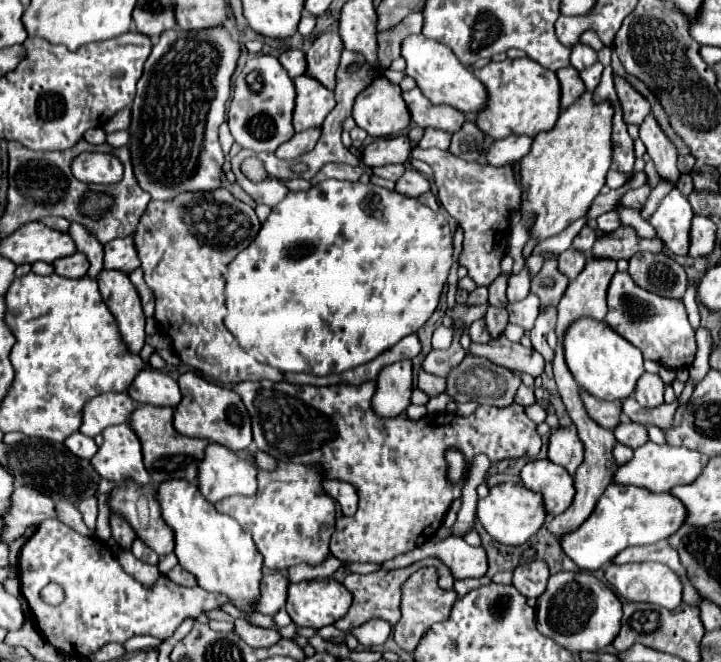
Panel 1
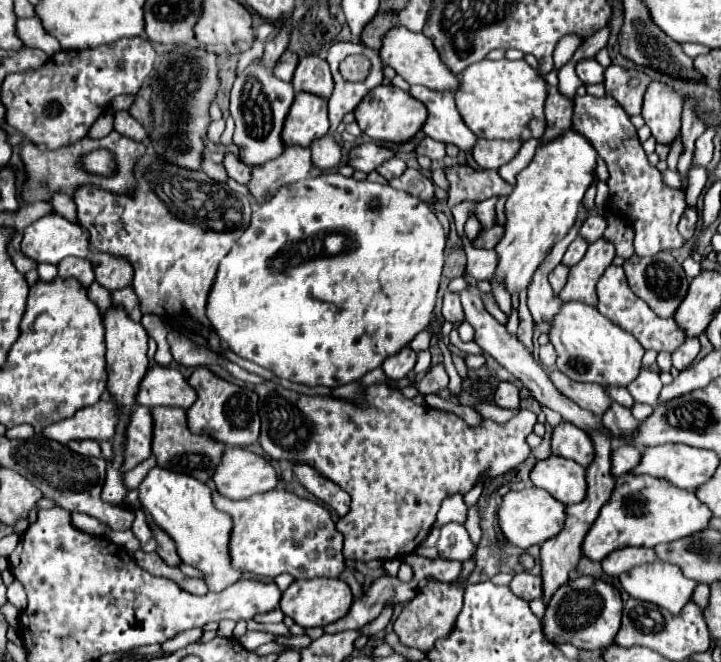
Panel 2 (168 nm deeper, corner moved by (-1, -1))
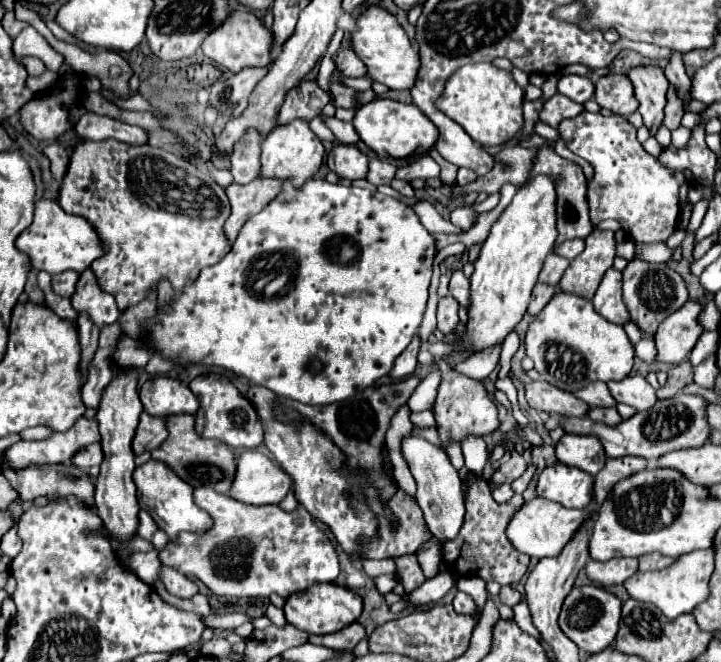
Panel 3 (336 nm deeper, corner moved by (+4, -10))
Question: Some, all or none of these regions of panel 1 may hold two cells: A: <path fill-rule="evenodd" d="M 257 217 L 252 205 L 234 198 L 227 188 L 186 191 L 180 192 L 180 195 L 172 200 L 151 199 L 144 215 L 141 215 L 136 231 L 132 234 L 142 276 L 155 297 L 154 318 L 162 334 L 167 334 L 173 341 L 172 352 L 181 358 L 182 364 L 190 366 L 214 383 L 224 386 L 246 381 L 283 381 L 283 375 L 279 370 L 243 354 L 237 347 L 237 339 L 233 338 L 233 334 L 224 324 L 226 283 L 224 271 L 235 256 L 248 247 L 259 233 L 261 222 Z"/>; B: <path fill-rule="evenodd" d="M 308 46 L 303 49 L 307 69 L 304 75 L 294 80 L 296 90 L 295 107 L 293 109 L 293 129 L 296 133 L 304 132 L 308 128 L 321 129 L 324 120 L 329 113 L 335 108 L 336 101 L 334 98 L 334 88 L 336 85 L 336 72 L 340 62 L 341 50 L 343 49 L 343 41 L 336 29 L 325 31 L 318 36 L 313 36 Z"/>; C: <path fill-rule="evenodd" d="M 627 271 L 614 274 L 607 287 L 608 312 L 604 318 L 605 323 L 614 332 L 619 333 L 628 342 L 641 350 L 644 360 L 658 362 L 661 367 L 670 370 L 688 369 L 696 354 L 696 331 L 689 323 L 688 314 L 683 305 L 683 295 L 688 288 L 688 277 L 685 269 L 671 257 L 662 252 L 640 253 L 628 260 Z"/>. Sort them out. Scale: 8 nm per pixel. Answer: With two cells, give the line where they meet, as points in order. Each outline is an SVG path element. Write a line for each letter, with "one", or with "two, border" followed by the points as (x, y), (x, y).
A: one
B: two, border (304, 75), (308, 74), (314, 77), (333, 91)
C: two, border (627, 271), (640, 287), (653, 294), (681, 300)

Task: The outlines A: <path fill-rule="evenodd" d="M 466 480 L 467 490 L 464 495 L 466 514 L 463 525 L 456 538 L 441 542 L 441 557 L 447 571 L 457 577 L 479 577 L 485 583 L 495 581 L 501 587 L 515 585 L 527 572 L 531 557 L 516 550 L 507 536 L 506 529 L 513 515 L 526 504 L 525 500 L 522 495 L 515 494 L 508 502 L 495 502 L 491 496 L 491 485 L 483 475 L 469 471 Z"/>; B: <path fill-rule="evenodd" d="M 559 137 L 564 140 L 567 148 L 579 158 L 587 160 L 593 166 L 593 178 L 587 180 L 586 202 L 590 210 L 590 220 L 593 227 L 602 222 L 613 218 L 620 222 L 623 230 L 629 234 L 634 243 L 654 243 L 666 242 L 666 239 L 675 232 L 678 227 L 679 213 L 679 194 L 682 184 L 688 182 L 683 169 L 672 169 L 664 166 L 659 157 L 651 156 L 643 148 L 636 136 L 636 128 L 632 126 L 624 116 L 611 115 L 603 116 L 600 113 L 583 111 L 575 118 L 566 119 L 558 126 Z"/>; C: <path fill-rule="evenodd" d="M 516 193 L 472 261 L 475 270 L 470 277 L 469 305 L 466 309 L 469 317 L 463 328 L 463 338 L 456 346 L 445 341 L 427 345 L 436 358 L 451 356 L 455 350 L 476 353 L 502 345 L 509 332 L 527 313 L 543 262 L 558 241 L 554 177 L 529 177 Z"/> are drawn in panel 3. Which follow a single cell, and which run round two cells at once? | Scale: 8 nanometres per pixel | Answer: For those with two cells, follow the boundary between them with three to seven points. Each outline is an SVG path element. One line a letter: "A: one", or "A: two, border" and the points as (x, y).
A: one
B: one
C: one

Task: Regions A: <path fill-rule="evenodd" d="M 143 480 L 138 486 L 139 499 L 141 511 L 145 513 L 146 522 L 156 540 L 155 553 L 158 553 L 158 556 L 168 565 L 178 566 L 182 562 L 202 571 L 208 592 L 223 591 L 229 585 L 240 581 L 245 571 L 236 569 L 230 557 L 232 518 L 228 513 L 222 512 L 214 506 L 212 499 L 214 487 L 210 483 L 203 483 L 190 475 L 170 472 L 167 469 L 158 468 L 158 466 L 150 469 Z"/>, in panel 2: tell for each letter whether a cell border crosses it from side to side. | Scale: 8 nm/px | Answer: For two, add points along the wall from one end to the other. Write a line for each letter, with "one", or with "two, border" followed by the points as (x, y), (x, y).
A: two, border (141, 508), (150, 515), (173, 541), (175, 551), (181, 561)

